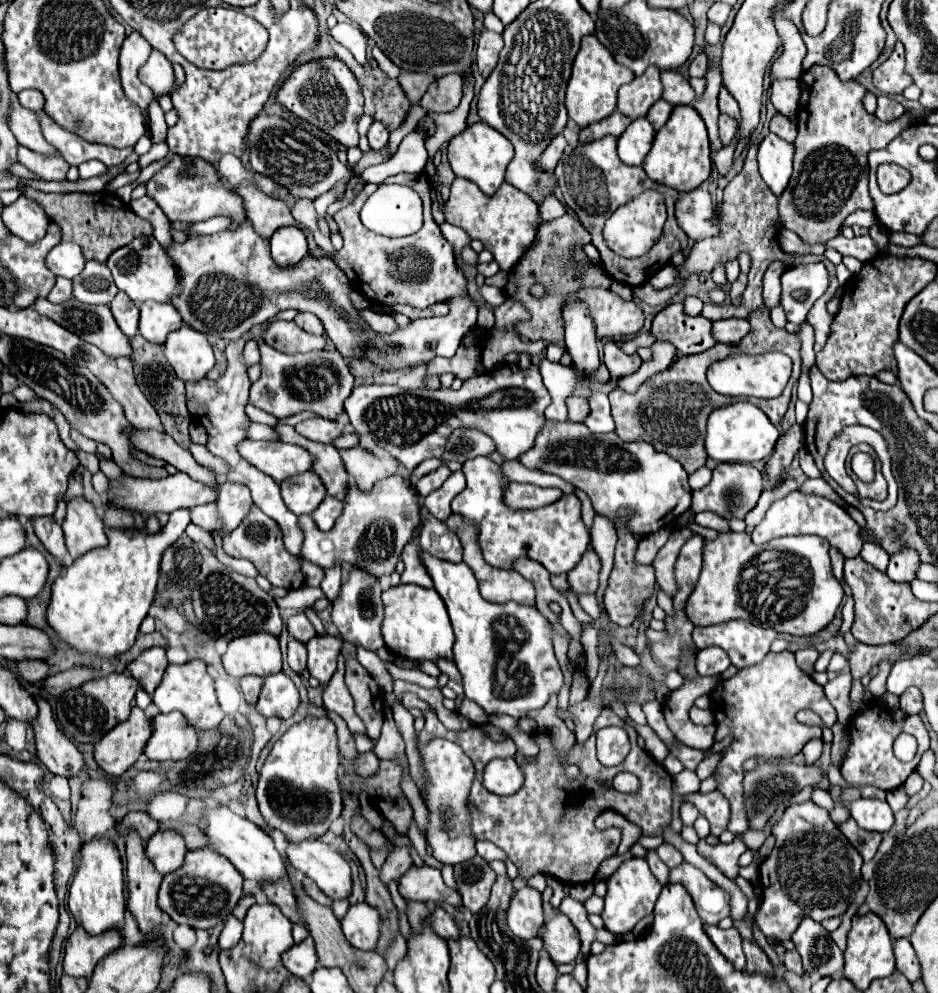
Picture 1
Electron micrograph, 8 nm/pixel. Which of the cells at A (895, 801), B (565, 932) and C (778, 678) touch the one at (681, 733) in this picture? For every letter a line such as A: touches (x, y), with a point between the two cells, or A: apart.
A: apart
B: apart
C: touches (715, 731)

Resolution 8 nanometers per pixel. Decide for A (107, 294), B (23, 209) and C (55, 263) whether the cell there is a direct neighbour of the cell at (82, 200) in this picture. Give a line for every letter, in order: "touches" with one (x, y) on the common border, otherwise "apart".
A: touches (96, 260)
B: touches (39, 205)
C: touches (77, 245)

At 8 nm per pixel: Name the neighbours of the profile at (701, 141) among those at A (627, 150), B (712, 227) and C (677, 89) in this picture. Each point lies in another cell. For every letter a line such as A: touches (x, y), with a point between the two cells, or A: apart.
A: touches (650, 149)
B: touches (693, 189)
C: touches (682, 104)

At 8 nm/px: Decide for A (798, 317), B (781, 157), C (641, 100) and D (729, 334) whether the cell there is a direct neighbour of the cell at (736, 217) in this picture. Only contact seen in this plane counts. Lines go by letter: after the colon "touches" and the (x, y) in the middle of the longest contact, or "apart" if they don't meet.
A: touches (826, 269)
B: touches (761, 176)
C: apart
D: touches (731, 317)

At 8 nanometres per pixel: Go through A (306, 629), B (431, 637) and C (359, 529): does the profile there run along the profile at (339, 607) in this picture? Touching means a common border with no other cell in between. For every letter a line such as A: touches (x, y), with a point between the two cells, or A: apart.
A: apart
B: touches (383, 619)
C: touches (364, 568)

